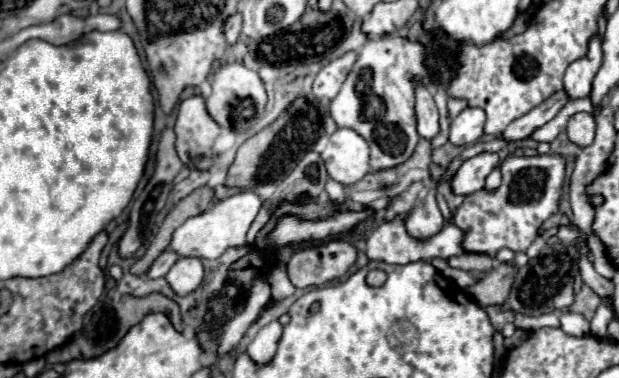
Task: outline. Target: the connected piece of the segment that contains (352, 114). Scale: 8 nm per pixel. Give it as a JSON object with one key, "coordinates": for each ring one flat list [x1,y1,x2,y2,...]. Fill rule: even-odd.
{"coordinates":[[378,36,370,38,364,48,358,54,358,60,348,74,342,90,332,100,330,114,334,122,342,128,356,130,368,144,370,144,370,166,372,170,380,168,392,168,396,164,402,164,416,148,418,132,416,132,416,114,414,114,414,82,412,78,418,76,422,84,428,84,428,78,424,76,424,46,418,42,410,42,400,36]]}

